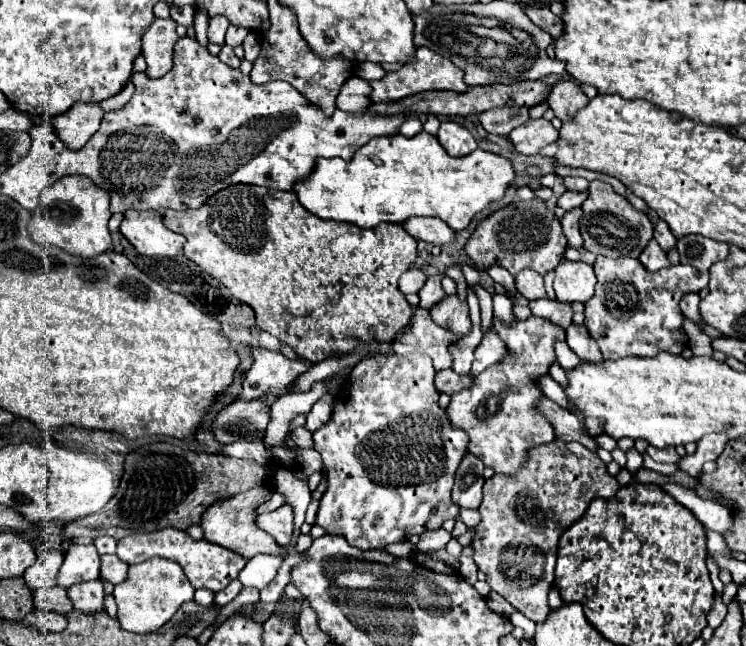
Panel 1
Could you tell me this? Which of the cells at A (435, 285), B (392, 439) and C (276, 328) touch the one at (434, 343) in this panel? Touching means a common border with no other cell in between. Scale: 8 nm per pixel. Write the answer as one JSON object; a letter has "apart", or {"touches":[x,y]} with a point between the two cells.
{"A":{"touches":[423,308]},"B":{"touches":[428,356]},"C":{"touches":[406,325]}}

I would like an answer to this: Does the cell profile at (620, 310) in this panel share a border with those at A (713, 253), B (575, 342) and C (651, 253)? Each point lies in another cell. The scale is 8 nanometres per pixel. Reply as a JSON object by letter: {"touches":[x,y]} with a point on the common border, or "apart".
{"A":{"touches":[694,267]},"B":{"touches":[594,340]},"C":{"touches":[649,268]}}

